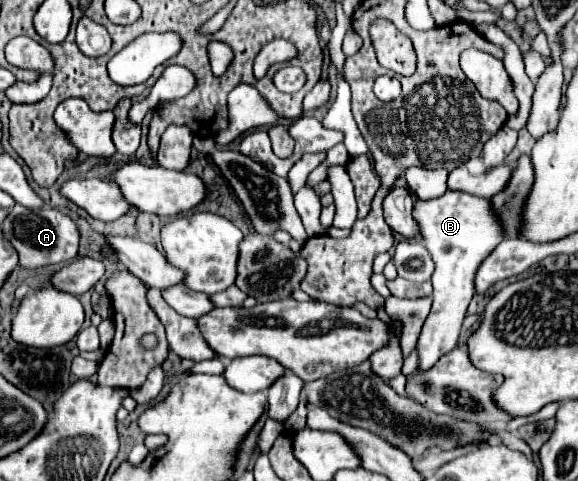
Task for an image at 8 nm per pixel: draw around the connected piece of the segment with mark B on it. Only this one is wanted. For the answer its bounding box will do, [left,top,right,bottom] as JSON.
[413,190,503,370]

